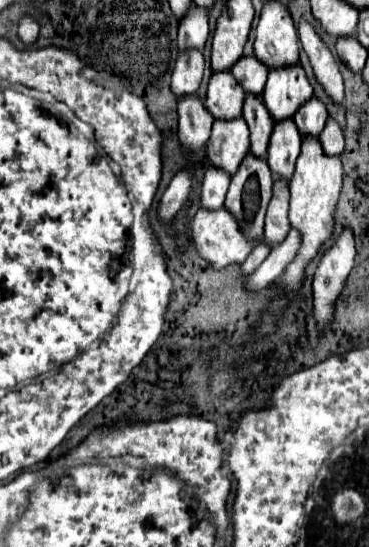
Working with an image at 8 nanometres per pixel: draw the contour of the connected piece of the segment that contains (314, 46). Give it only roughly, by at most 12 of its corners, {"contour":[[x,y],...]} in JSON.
{"contour":[[299,21],[299,39],[317,81],[343,105],[343,77],[317,29]]}

